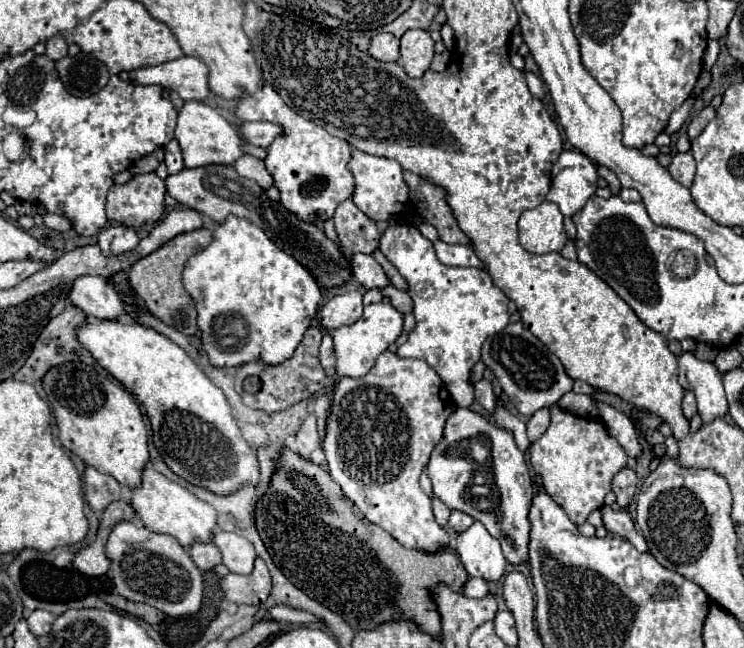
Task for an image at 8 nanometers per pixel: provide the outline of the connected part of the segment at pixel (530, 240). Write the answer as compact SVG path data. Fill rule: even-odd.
M543 201L519 219L519 241L529 253L559 253L567 243L563 215L555 203Z

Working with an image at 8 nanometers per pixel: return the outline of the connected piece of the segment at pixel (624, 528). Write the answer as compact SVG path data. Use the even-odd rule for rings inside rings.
M603 505L601 513L603 513L603 525L607 531L627 537L627 541L631 541L639 551L647 551L647 543L645 543L643 535L635 531L633 519L629 517L627 511L613 511L609 505Z

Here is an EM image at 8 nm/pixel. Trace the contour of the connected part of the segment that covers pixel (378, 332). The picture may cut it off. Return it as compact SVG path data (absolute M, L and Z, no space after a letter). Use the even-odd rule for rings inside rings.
M391 303L367 305L359 321L333 331L337 375L339 377L363 377L375 365L375 359L379 357L379 353L387 351L387 347L397 341L401 331L403 331L403 313L399 313Z

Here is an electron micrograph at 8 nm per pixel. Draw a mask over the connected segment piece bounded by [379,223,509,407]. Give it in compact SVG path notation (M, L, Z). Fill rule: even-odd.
M391 223L381 235L379 251L405 277L409 285L407 295L413 299L415 329L409 333L409 339L399 345L397 355L427 361L439 373L457 407L471 407L475 401L471 369L481 359L483 341L507 327L509 299L493 285L485 269L443 265L435 255L433 243L425 239L415 225Z

